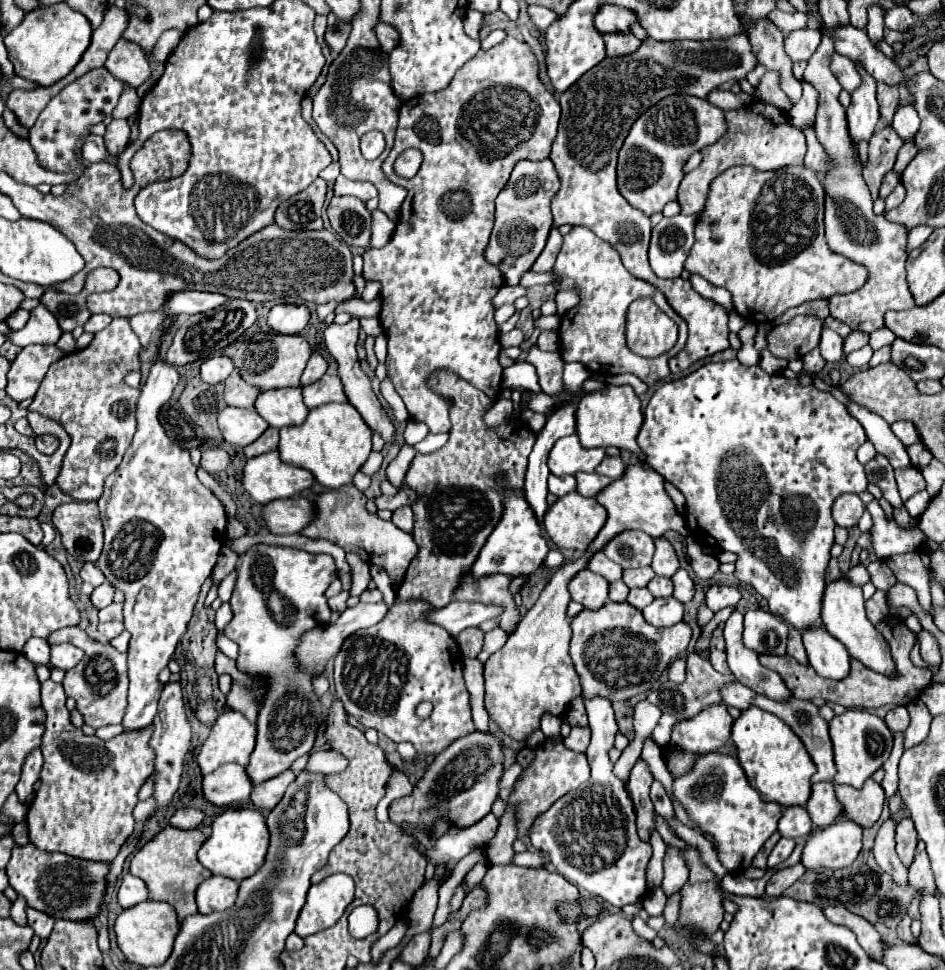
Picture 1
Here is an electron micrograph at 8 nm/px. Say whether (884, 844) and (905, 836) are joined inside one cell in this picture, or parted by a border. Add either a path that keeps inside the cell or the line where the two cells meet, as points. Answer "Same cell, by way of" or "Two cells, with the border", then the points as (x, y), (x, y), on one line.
Two cells, with the border (897, 824), (894, 837), (896, 842), (896, 851), (899, 855), (899, 858), (901, 859), (901, 862), (906, 867), (908, 867)

